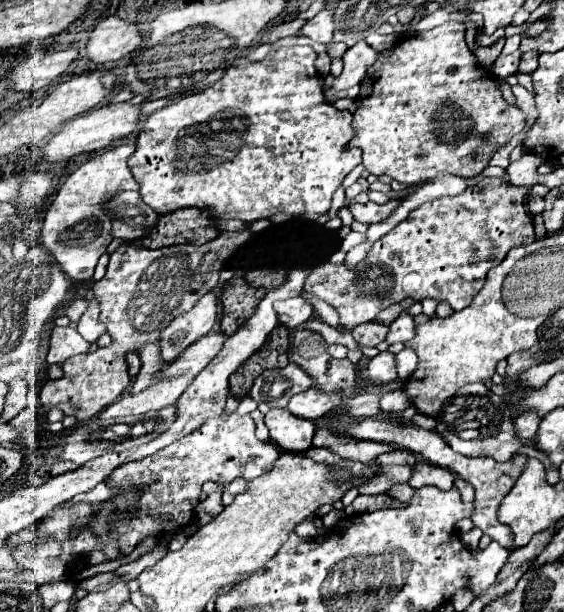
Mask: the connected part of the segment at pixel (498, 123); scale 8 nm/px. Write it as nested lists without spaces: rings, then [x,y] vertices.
[[[450,21],[432,31],[402,39],[392,49],[378,53],[376,63],[368,69],[374,91],[356,109],[354,123],[358,133],[346,146],[346,149],[360,147],[364,151],[362,163],[368,173],[376,177],[388,175],[406,185],[422,185],[440,171],[476,177],[488,167],[492,155],[526,127],[526,115],[504,101],[494,73],[478,65],[466,45],[464,31],[466,27],[462,23]]]

